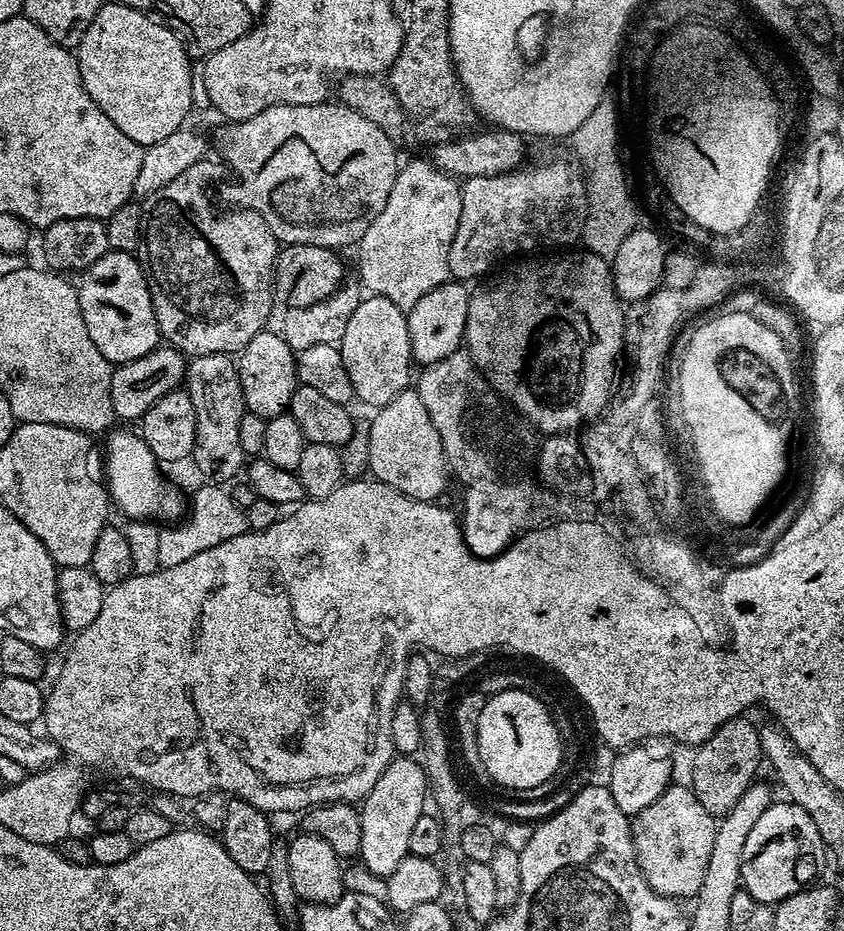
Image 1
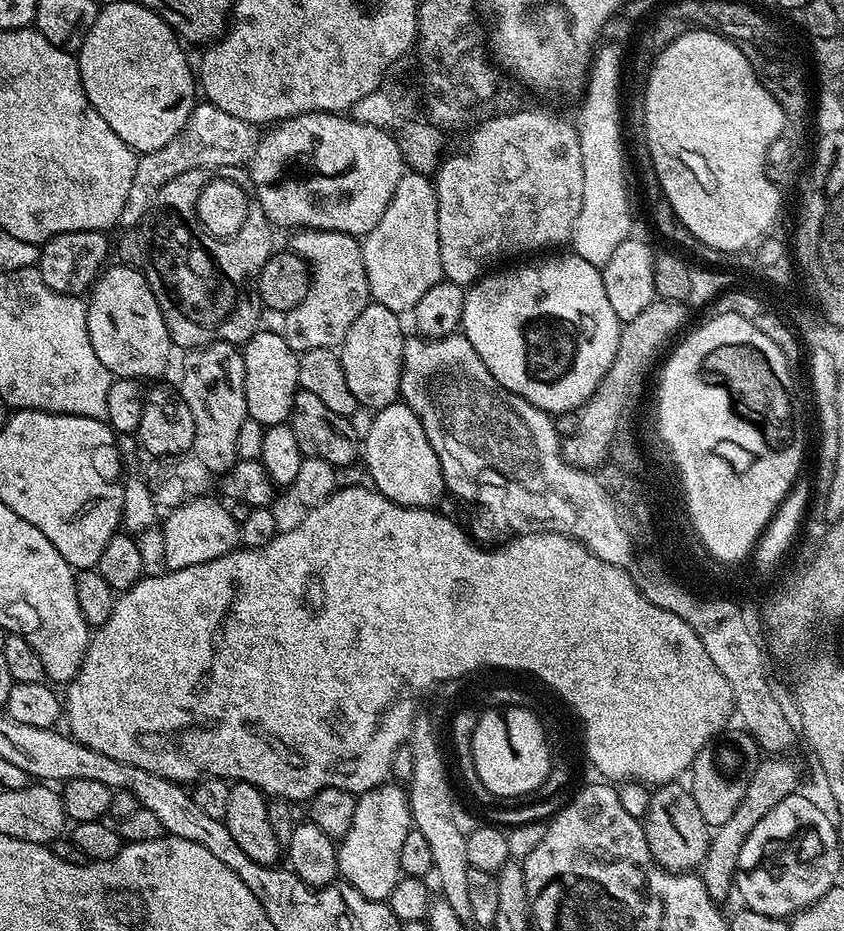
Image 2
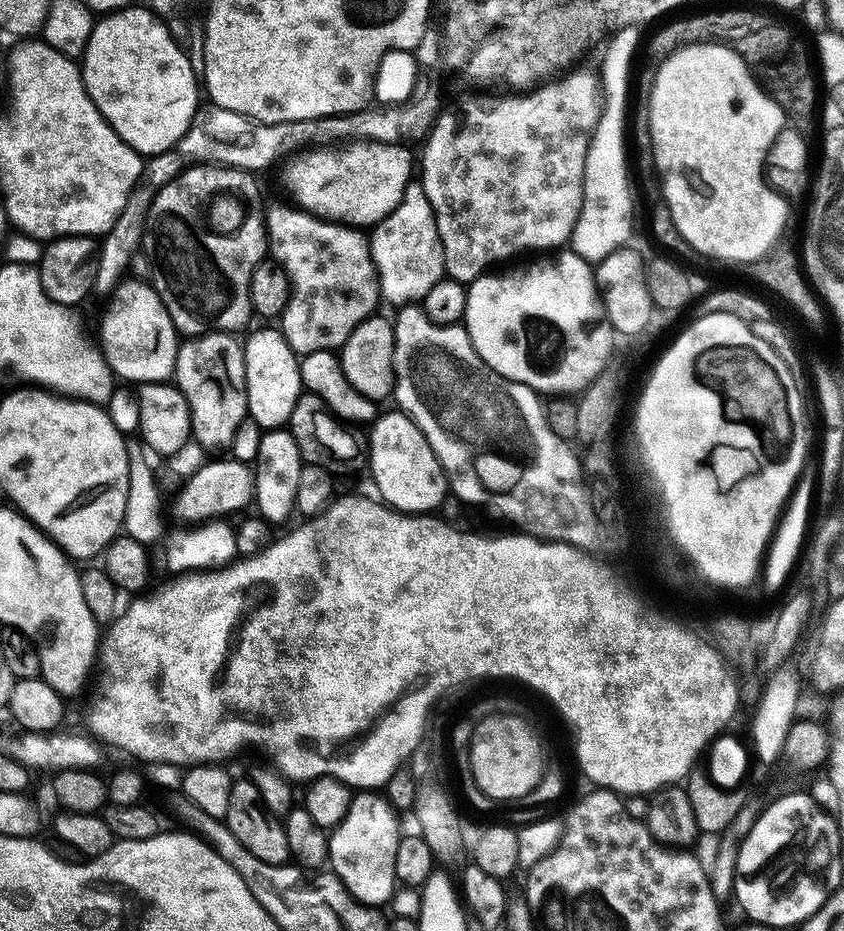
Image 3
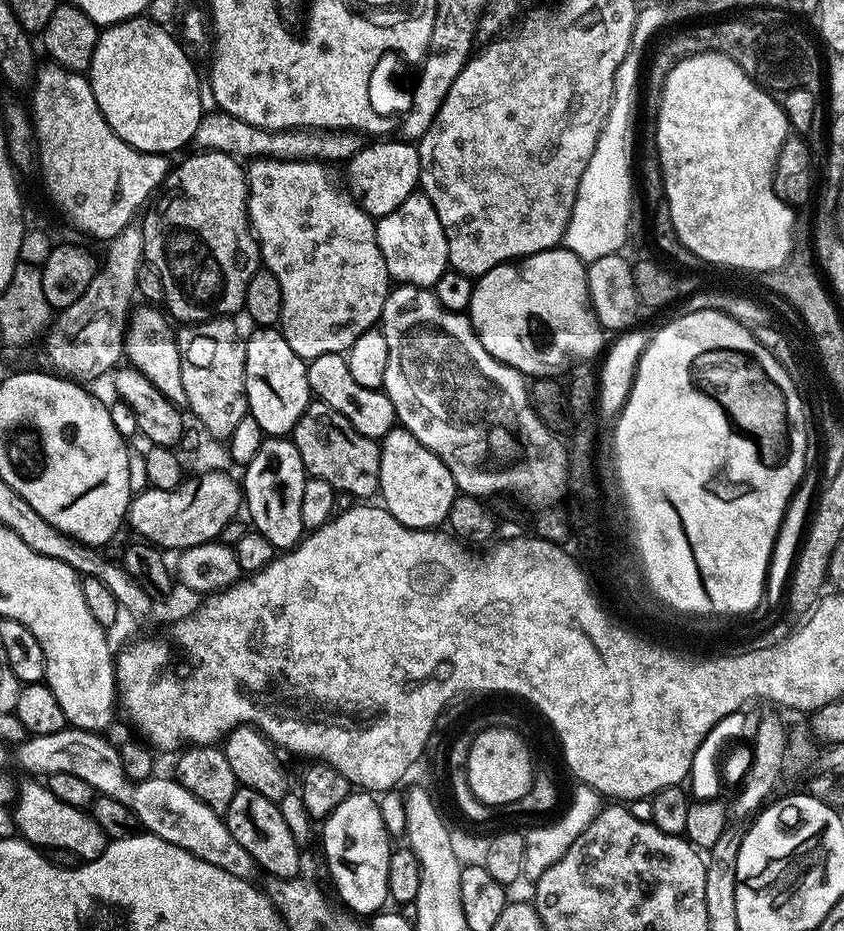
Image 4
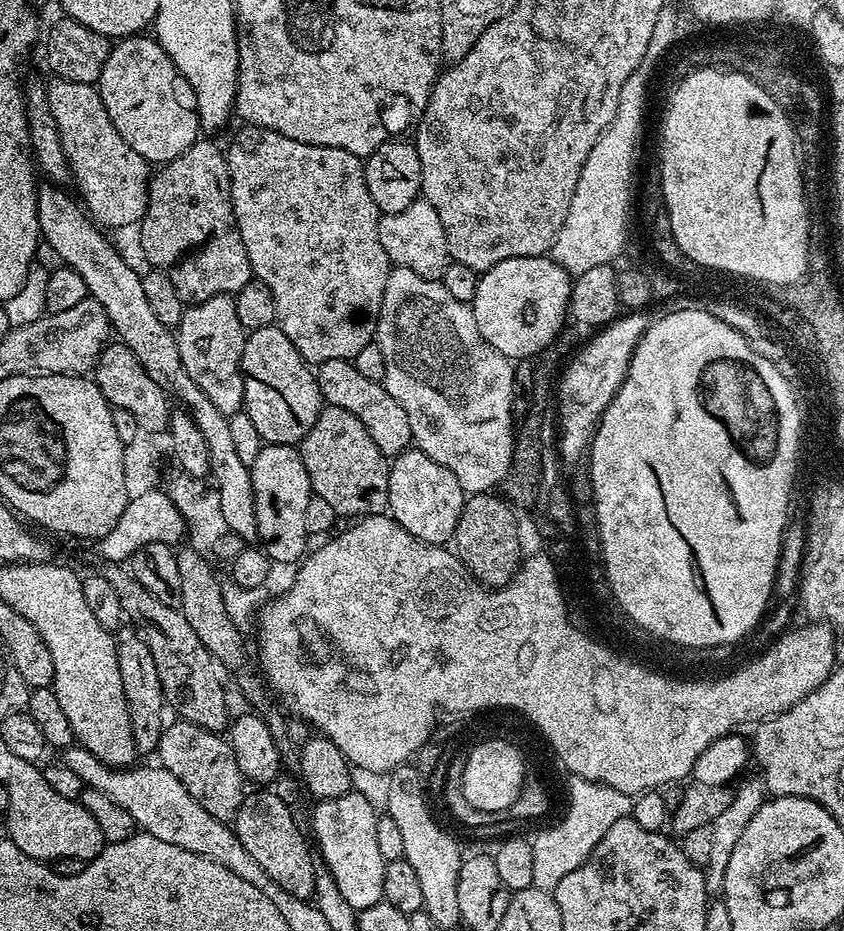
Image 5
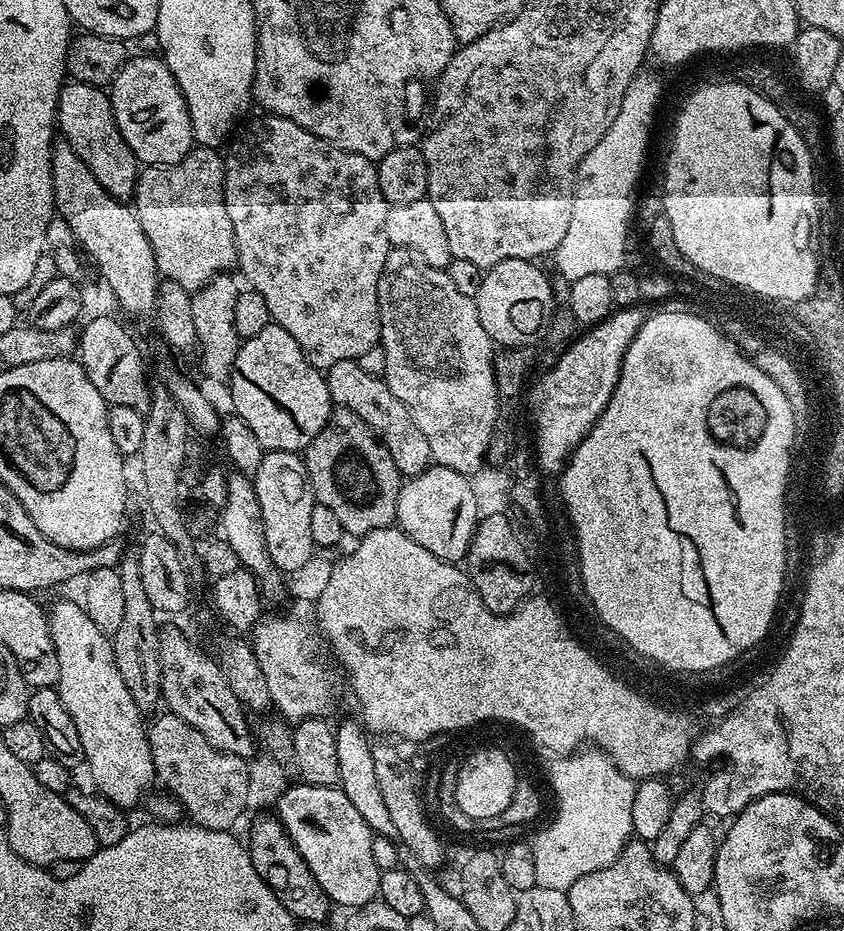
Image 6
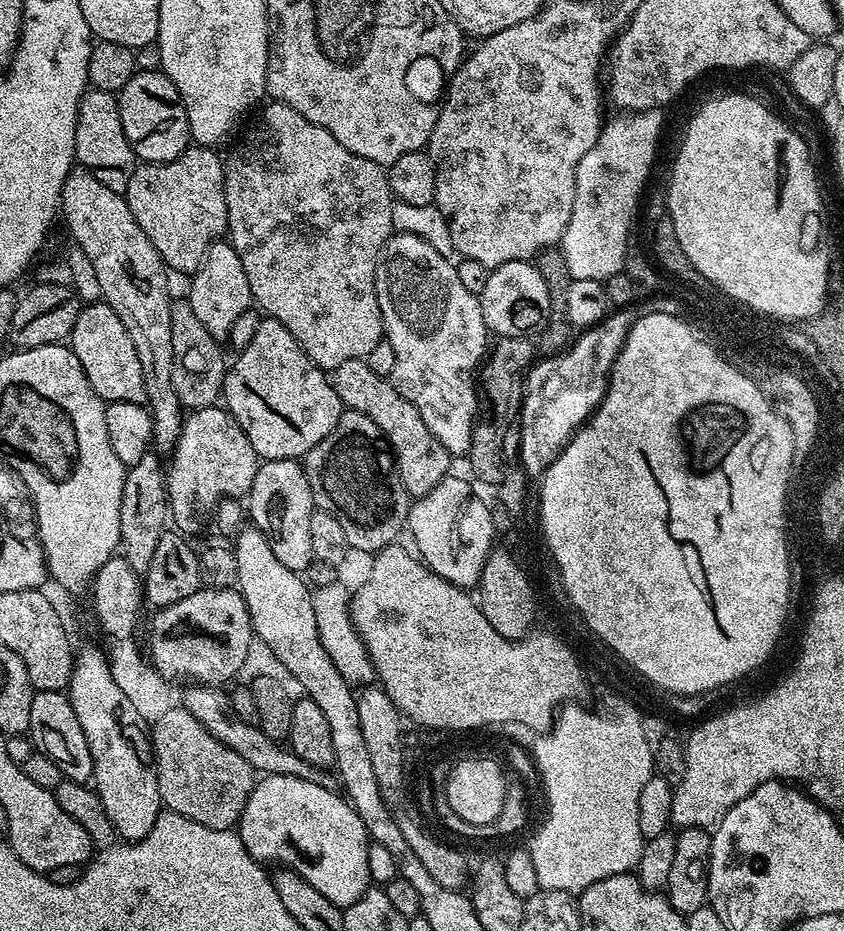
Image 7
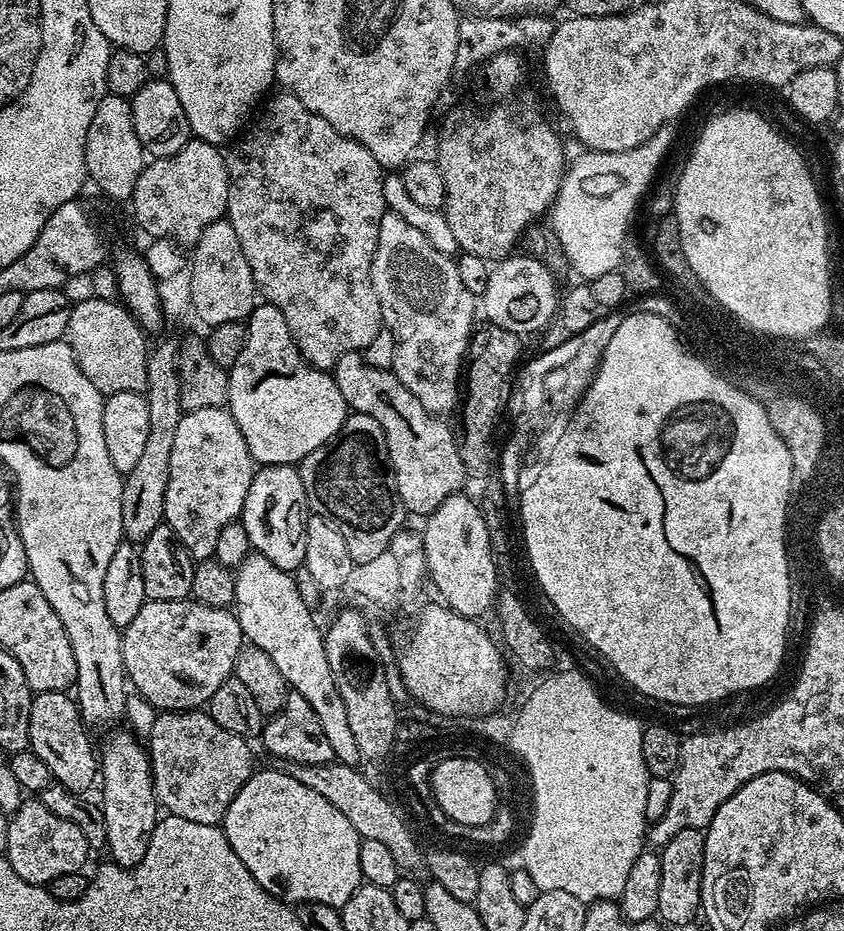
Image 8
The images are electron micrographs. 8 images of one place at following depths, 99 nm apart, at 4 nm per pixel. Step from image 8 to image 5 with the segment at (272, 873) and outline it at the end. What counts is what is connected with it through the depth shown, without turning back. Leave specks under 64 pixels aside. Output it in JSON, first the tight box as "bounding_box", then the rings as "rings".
{"bounding_box":[310,790,385,910],"rings":[[[359,790],[347,792],[342,798],[333,800],[321,800],[313,807],[312,823],[310,831],[316,835],[318,854],[324,859],[330,874],[338,884],[342,897],[355,910],[369,908],[382,900],[382,874],[384,873],[385,861],[382,853],[378,851],[378,837],[376,834],[377,809],[372,809],[372,804]]]}

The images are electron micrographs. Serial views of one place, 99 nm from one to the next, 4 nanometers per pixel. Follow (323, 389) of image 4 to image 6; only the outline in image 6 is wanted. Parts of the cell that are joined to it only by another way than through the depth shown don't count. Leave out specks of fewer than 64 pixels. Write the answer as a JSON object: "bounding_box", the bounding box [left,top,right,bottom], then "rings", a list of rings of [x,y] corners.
{"bounding_box":[326,360,433,477],"rings":[[[355,360],[334,362],[334,366],[326,369],[326,379],[333,405],[358,414],[358,418],[362,418],[362,422],[374,430],[376,437],[386,446],[390,458],[394,458],[394,466],[398,466],[401,477],[416,476],[430,467],[433,459],[426,434],[418,430],[414,418],[410,418],[408,405],[394,398],[394,390],[390,390],[385,380],[374,374],[366,374],[366,370],[362,370]]]}

